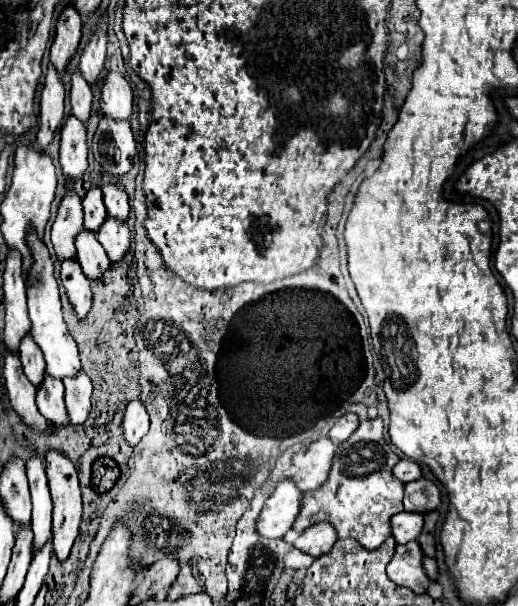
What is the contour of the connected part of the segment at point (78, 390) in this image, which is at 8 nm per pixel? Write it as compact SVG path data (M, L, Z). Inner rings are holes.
M78 371L74 379L64 379L66 387L66 411L70 413L70 423L80 425L86 421L90 413L90 397L92 397L92 383L84 371Z

